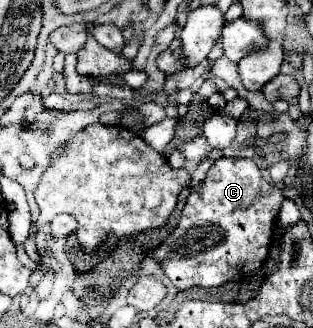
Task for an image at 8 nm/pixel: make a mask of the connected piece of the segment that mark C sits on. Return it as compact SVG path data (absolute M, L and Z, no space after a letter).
M221 157L211 165L203 183L191 189L191 195L187 197L187 203L181 211L179 225L169 233L169 237L161 245L149 249L145 257L153 257L177 289L189 289L193 285L219 287L231 279L243 279L255 269L259 269L265 261L273 235L273 221L283 199L285 197L281 189L267 183L261 177L259 167L251 159Z

